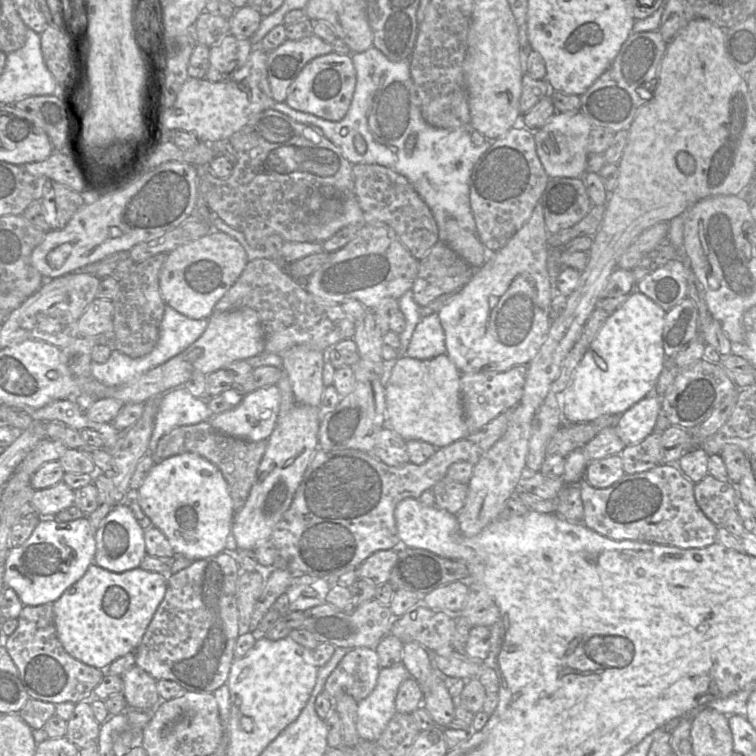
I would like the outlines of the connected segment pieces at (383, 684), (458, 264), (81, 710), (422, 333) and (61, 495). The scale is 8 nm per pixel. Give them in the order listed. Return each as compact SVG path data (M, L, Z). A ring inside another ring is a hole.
M402 662L381 668L376 687L358 702L356 728L359 736L376 742L396 711L399 686L411 675Z
M438 241L419 260L418 275L412 292L418 306L424 307L440 296L460 290L473 277L475 268L446 242Z
M89 701L75 704L75 709L67 721L66 739L79 749L97 743L101 725L97 722Z
M432 313L417 323L405 355L425 360L446 353L445 334L438 313Z
M61 481L54 486L35 490L31 505L40 516L51 516L74 505L74 490Z

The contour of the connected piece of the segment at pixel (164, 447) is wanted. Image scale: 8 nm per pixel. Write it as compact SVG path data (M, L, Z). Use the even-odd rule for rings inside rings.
M209 421L179 426L158 441L153 457L164 459L184 452L195 452L215 464L225 478L235 512L245 504L256 480L258 467L267 448L267 439L259 441L236 438L217 431Z

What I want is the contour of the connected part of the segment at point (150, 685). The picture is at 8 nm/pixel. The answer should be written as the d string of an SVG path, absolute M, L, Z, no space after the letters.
M136 664L121 676L124 696L131 707L154 710L162 701L157 692L157 680Z

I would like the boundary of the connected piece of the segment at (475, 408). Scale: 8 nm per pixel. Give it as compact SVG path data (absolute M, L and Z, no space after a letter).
M517 365L503 372L461 373L462 404L468 433L480 430L503 411L517 405L523 395L526 373L527 365Z

